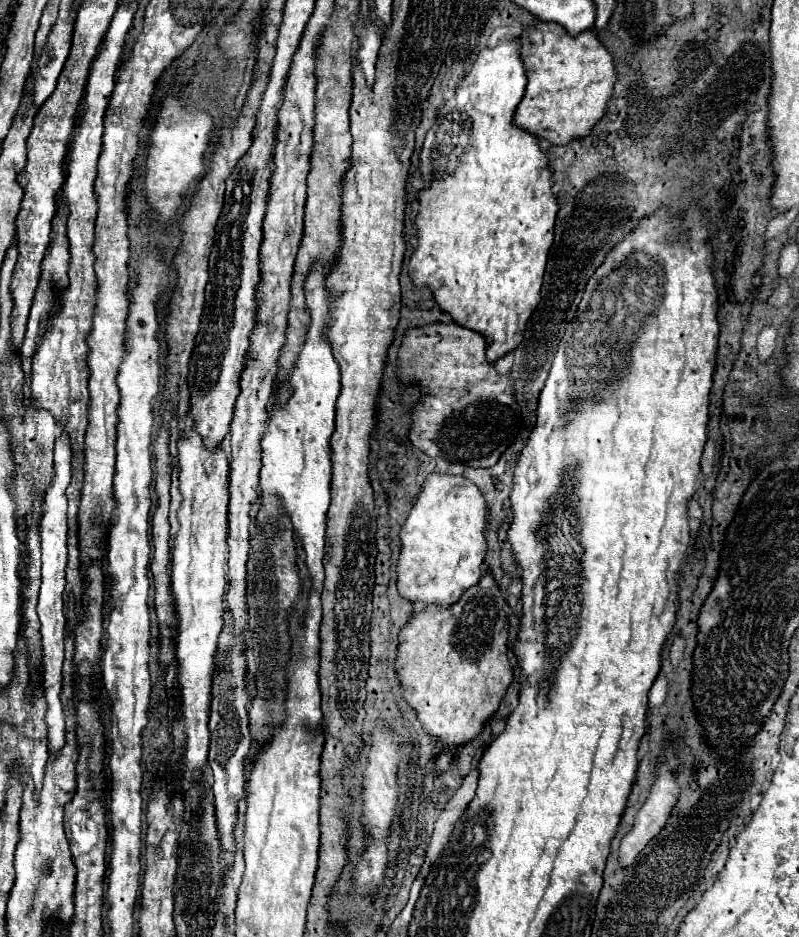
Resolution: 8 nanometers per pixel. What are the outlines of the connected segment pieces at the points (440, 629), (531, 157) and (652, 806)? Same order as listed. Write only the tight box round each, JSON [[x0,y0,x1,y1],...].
[[397,572,513,750],[409,36,555,364],[621,768,677,866]]

